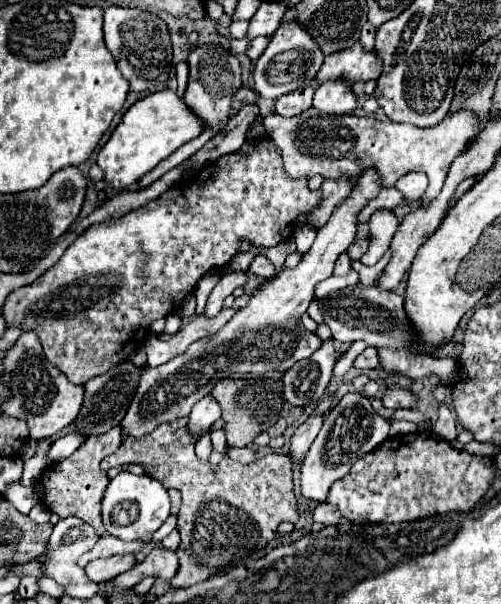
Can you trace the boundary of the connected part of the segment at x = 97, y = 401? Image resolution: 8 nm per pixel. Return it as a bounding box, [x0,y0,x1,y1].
[74,359,142,435]

